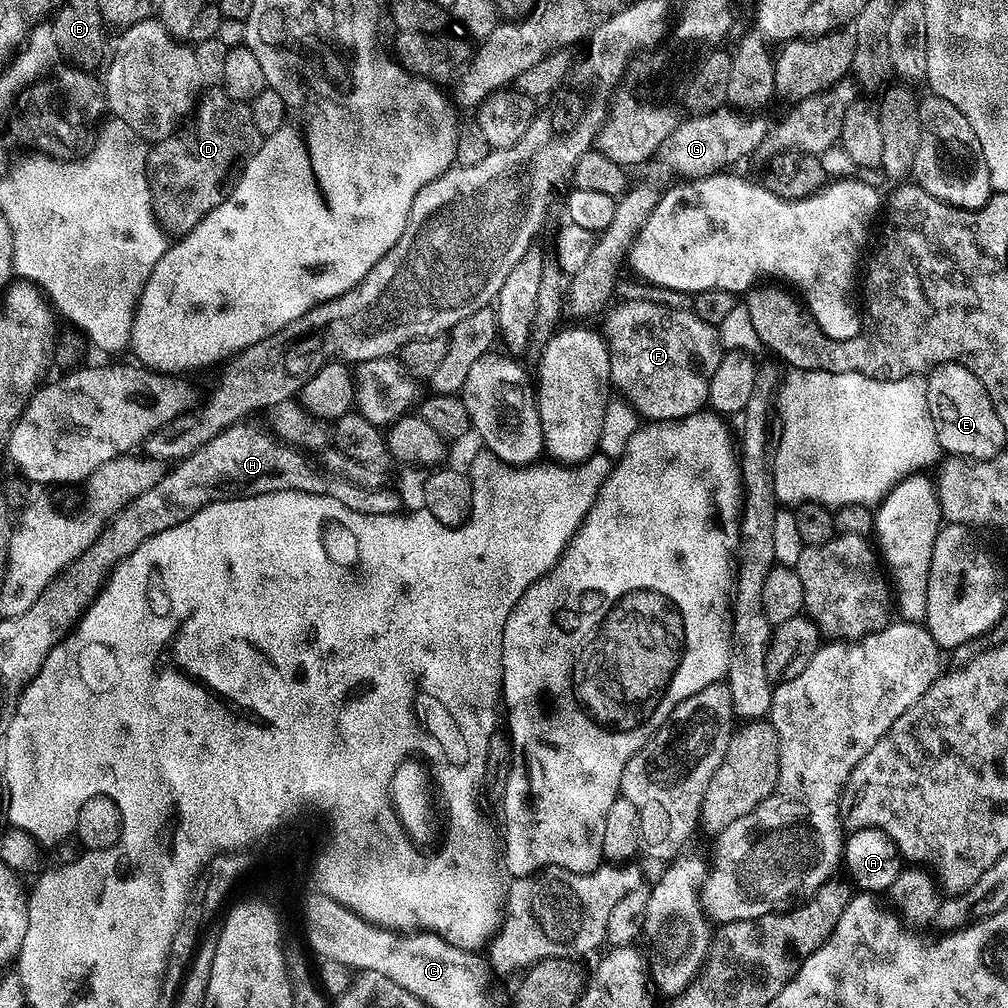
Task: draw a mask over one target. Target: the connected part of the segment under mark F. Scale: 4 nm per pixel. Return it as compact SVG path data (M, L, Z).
M624 300L615 304L607 309L608 317L602 327L604 343L608 346L606 376L611 387L613 384L620 391L617 393L628 401L637 417L648 422L681 420L701 411L708 401L711 375L722 357L717 329L702 322L691 310L667 308L652 300Z

